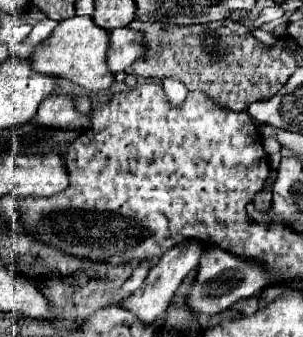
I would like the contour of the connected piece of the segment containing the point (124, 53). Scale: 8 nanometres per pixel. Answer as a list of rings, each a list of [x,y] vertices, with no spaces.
[[[128,27],[110,31],[110,43],[106,53],[106,65],[108,71],[114,75],[120,71],[126,71],[138,57],[142,57],[142,37],[134,33]]]

